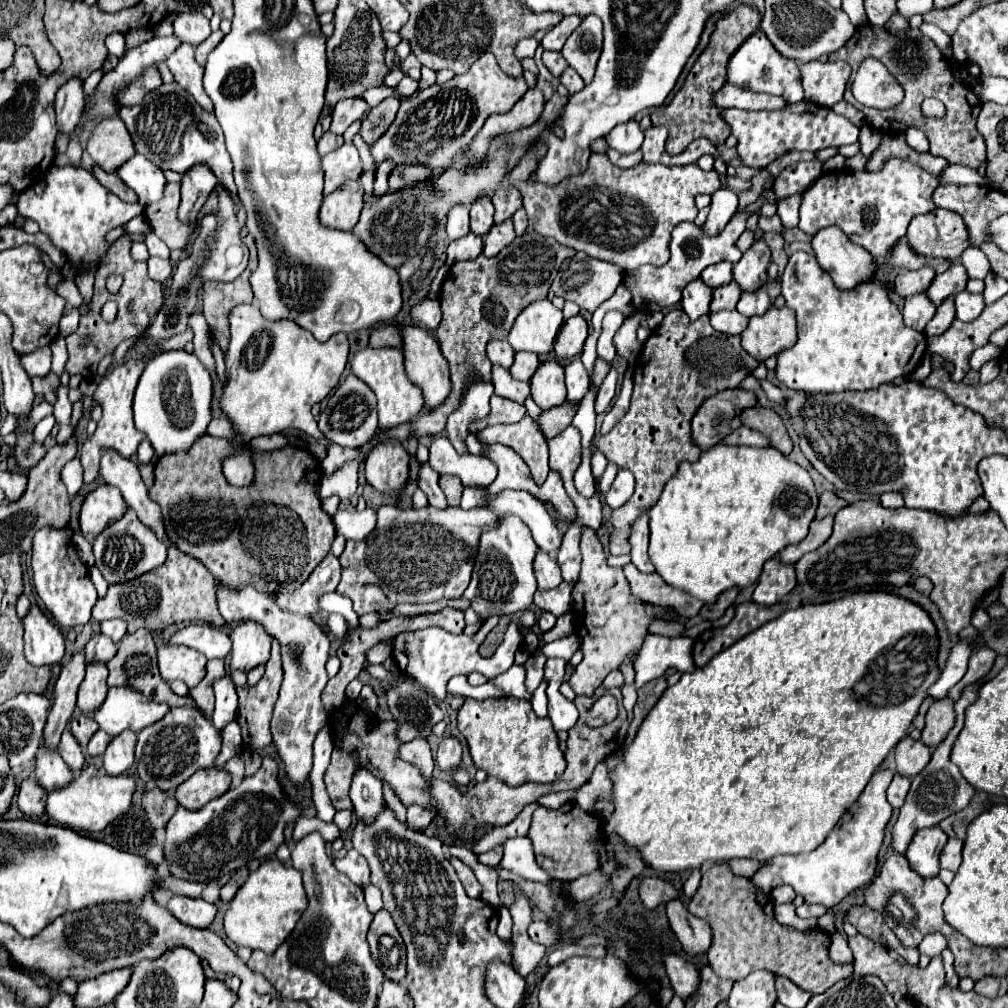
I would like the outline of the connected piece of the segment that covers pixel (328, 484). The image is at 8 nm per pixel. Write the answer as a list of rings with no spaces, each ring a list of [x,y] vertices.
[[[350,462],[340,472],[332,474],[332,476],[322,476],[322,480],[320,480],[320,498],[332,496],[332,494],[338,494],[340,498],[354,496],[356,486],[358,486],[356,470],[358,470],[358,464]]]

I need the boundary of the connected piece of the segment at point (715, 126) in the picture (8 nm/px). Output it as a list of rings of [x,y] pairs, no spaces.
[[[740,6],[734,12],[730,12],[728,16],[724,16],[722,20],[718,20],[716,30],[710,38],[710,44],[706,46],[706,50],[696,60],[696,64],[694,64],[692,72],[688,74],[684,86],[676,92],[676,96],[668,104],[668,112],[656,110],[654,114],[650,114],[652,124],[668,128],[666,152],[670,152],[672,156],[680,154],[696,138],[708,138],[714,146],[720,146],[720,144],[726,142],[726,138],[730,136],[730,128],[726,126],[726,122],[722,120],[718,108],[714,106],[712,96],[726,82],[726,64],[728,64],[730,56],[752,32],[758,30],[758,26],[760,26],[760,14],[752,6]]]

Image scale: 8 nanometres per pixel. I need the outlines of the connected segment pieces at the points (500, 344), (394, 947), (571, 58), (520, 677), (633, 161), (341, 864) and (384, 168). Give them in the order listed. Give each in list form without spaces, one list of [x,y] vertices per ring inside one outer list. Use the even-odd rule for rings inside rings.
[[[494,340],[488,344],[488,358],[492,364],[498,364],[506,370],[510,370],[514,362],[514,350],[506,340]]]
[[[386,910],[374,914],[368,930],[368,944],[372,960],[384,976],[394,982],[402,982],[406,976],[406,948],[392,916]]]
[[[584,16],[582,24],[566,40],[562,56],[582,76],[582,80],[590,84],[594,78],[600,50],[602,50],[602,22],[596,16]]]
[[[514,664],[506,672],[490,678],[488,682],[502,688],[506,692],[506,696],[516,696],[516,698],[530,700],[530,694],[526,692],[526,686],[524,686],[524,680],[526,680],[526,666],[524,664]]]
[[[608,148],[608,158],[618,168],[634,168],[634,166],[638,166],[642,162],[642,152],[636,150],[634,154],[620,154],[620,152]]]
[[[326,842],[326,852],[328,852],[332,864],[334,864],[342,874],[346,874],[350,880],[354,880],[358,886],[364,888],[364,886],[370,884],[370,880],[368,880],[368,876],[370,876],[368,864],[366,864],[366,860],[364,860],[354,848],[349,851],[347,856],[336,860],[336,858],[332,856],[332,844]]]
[[[386,160],[386,164],[380,164],[376,170],[376,186],[374,192],[386,192],[388,190],[388,176],[394,170],[396,164],[390,164],[390,160]]]

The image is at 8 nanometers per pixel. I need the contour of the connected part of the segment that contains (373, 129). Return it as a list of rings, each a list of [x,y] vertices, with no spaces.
[[[390,96],[382,100],[378,106],[368,110],[368,116],[362,118],[360,126],[360,136],[364,138],[366,144],[374,144],[382,138],[382,132],[386,132],[386,128],[390,128],[390,124],[394,122],[398,106],[400,106],[398,98]]]

